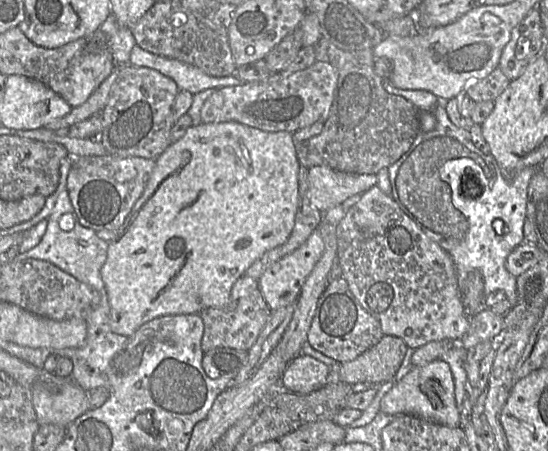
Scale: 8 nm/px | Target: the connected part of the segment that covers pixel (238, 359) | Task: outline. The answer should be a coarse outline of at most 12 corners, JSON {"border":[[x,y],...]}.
{"border":[[217,347],[203,355],[208,377],[234,378],[248,351]]}

